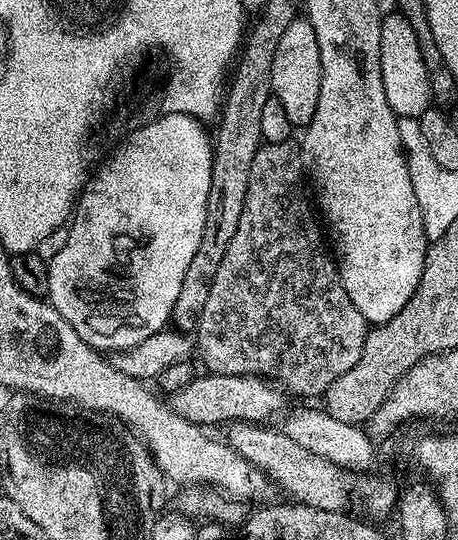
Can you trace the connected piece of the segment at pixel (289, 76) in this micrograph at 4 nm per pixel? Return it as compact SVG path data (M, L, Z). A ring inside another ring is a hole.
M299 16L288 24L272 56L270 92L273 98L280 100L291 127L305 128L312 120L312 116L316 116L316 103L320 100L321 79L320 44L316 44L316 28L312 28L309 18Z

